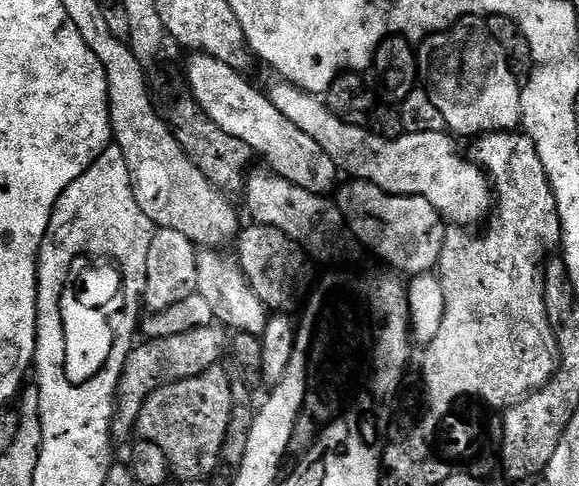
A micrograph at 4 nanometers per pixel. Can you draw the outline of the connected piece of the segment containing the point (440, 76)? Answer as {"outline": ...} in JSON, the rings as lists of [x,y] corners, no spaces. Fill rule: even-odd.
{"outline":[[[459,23],[450,26],[449,29],[443,29],[441,33],[429,34],[419,44],[423,45],[420,47],[417,46],[416,49],[416,70],[418,69],[419,75],[422,76],[422,81],[420,81],[421,88],[425,89],[426,94],[432,99],[432,103],[436,103],[436,111],[440,111],[440,115],[446,124],[446,129],[451,134],[459,133],[462,137],[470,137],[469,139],[477,139],[487,133],[508,133],[517,130],[522,120],[522,85],[520,84],[519,78],[516,76],[505,52],[500,48],[499,42],[497,40],[494,42],[488,34],[481,33],[474,25],[477,24]]]}

